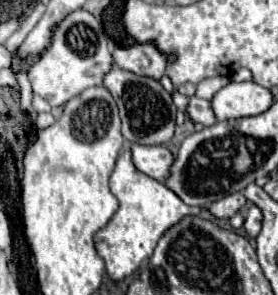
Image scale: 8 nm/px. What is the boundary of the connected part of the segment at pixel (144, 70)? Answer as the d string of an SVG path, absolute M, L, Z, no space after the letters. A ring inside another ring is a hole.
M135 43L131 47L115 47L113 61L135 75L147 75L153 79L161 79L165 73L165 57L151 43Z

